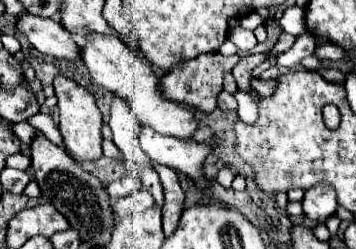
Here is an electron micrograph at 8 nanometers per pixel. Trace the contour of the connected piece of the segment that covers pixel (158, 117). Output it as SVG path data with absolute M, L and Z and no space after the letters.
M87 34L85 40L87 40L85 44L79 44L81 62L91 72L91 78L95 84L123 96L141 126L151 126L153 130L157 130L161 134L191 140L191 134L197 130L195 116L187 108L179 106L177 102L171 102L161 96L159 82L149 64L141 62L117 36Z

